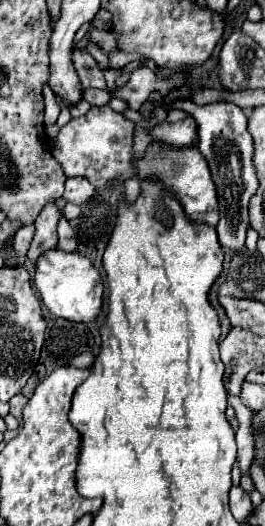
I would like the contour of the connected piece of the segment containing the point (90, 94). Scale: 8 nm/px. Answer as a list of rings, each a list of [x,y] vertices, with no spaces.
[[[87,89],[85,91],[85,101],[93,103],[93,105],[107,105],[111,101],[111,97],[113,95],[109,91],[105,93],[105,89]]]

